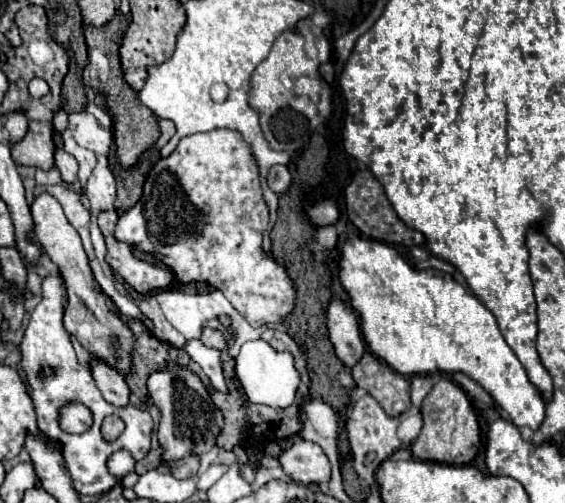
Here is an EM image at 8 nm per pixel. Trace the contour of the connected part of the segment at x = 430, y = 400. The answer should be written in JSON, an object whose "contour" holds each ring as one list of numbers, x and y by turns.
{"contour":[[439,379,431,393,425,397,421,413,425,425,411,445,413,457,449,465,467,465,475,459,481,449,481,427,471,401,457,383,453,383,451,379]]}

